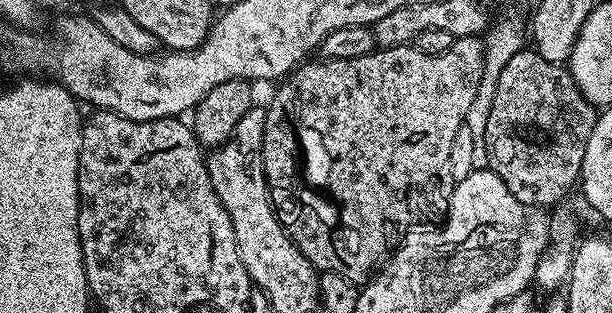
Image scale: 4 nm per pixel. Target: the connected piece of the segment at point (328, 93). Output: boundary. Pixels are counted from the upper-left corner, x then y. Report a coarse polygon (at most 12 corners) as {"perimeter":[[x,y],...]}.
{"perimeter":[[481,36],[311,60],[265,106],[271,194],[365,283],[456,184]]}

